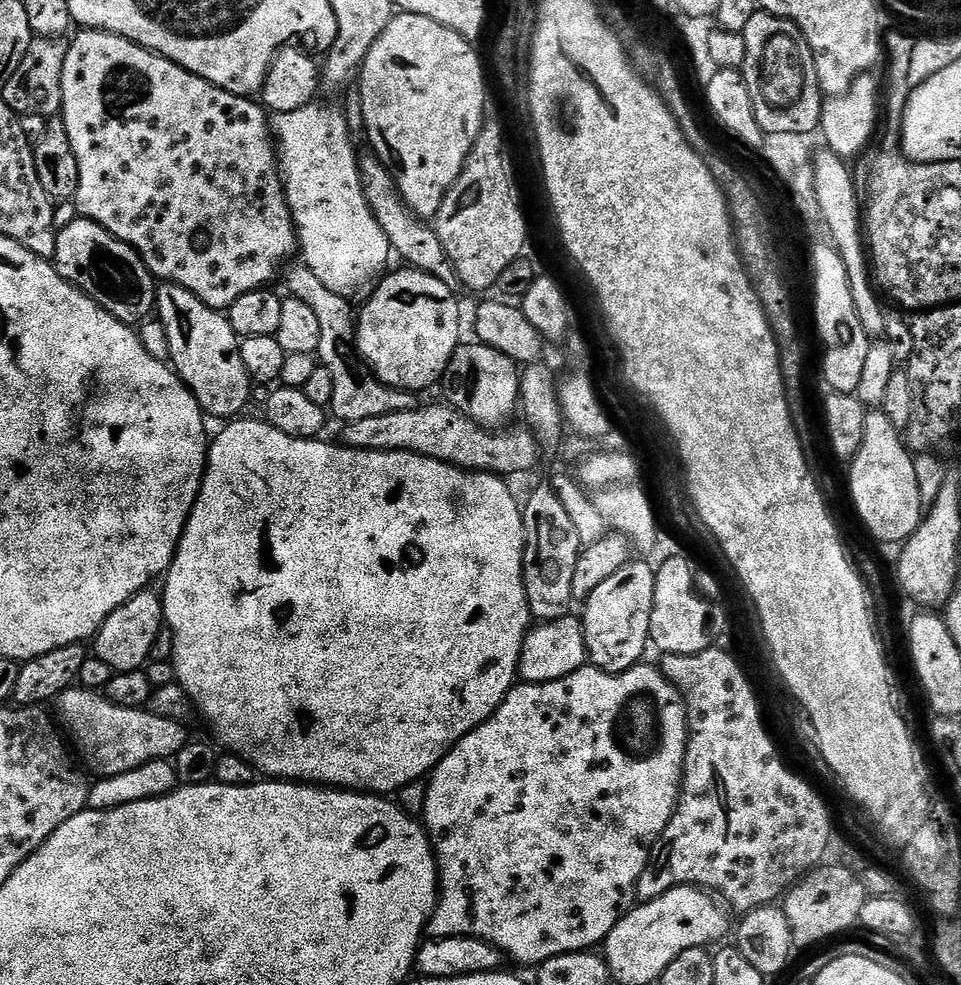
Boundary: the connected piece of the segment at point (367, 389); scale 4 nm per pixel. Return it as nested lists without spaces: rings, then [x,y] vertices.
[[[302,262],[293,263],[287,272],[287,295],[298,298],[298,302],[306,302],[306,306],[310,306],[310,310],[314,310],[314,315],[318,317],[318,327],[322,333],[318,360],[323,368],[330,370],[334,378],[331,415],[335,419],[337,416],[344,424],[353,424],[362,418],[374,418],[378,414],[394,414],[398,410],[410,410],[417,407],[418,400],[413,393],[401,392],[399,388],[383,384],[381,380],[377,380],[372,369],[365,364],[360,348],[356,344],[358,316],[354,311],[353,301],[334,294],[334,290],[329,290],[317,278],[314,270],[310,270]]]

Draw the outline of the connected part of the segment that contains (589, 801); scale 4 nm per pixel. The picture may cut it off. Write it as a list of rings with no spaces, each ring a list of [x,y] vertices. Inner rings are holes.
[[[648,662],[635,664],[630,670],[625,672],[603,672],[600,668],[585,666],[579,668],[574,674],[566,678],[558,678],[554,682],[545,684],[530,684],[527,682],[517,683],[498,706],[498,710],[486,722],[482,722],[470,734],[461,738],[443,758],[440,759],[440,765],[432,769],[427,777],[428,793],[426,794],[426,806],[422,823],[428,829],[428,836],[432,839],[432,851],[436,854],[436,868],[440,872],[440,899],[436,901],[436,909],[432,915],[431,922],[428,923],[426,932],[429,937],[450,938],[451,936],[469,936],[490,942],[505,957],[508,956],[516,964],[532,964],[539,966],[547,959],[557,958],[558,955],[570,954],[571,952],[587,952],[603,945],[610,930],[618,926],[618,922],[627,912],[631,912],[637,903],[638,897],[636,887],[646,870],[648,860],[652,856],[652,847],[660,840],[660,836],[666,830],[670,818],[676,812],[676,806],[680,803],[680,786],[684,782],[684,763],[686,762],[686,750],[688,749],[688,707],[681,694],[670,681],[660,671],[659,667],[648,665]]]

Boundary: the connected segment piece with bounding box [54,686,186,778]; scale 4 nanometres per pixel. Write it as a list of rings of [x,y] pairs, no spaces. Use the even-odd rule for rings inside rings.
[[[73,686],[67,688],[55,701],[54,707],[60,711],[59,723],[64,723],[63,731],[68,731],[67,739],[72,739],[71,747],[76,747],[75,755],[88,763],[89,773],[97,772],[97,777],[126,774],[146,762],[168,760],[175,757],[176,751],[184,747],[183,723],[158,718],[144,708],[123,708],[114,706],[104,699],[99,691]]]

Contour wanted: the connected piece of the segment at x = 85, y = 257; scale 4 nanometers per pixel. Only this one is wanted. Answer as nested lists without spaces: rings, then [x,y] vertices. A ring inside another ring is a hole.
[[[75,218],[56,233],[56,272],[81,292],[98,302],[123,324],[139,326],[153,315],[156,306],[157,281],[145,266],[144,259],[126,242],[114,238],[92,220]]]

